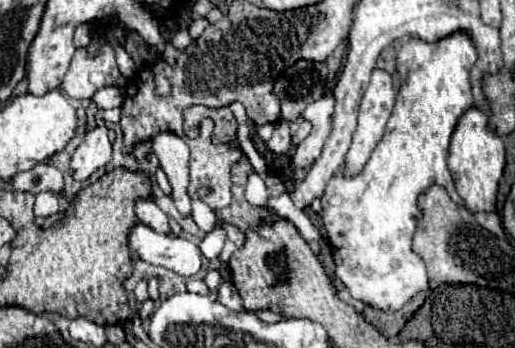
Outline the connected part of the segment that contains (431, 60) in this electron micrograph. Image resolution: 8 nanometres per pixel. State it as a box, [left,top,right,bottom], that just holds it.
[320,32,478,312]

